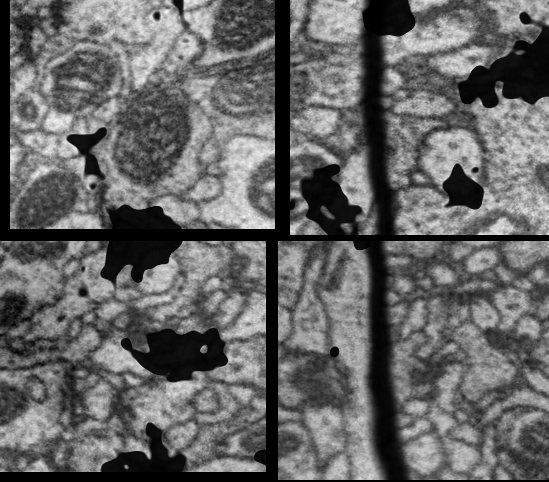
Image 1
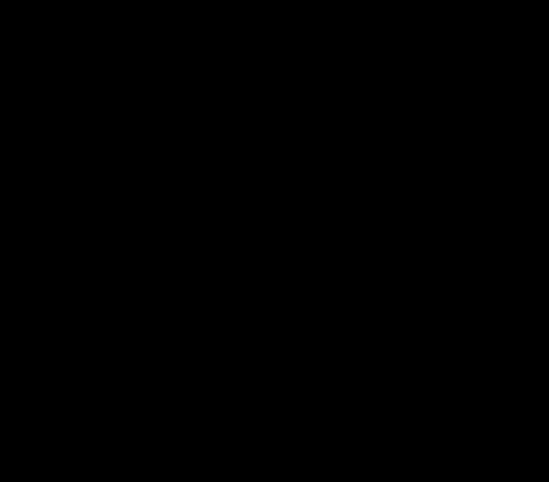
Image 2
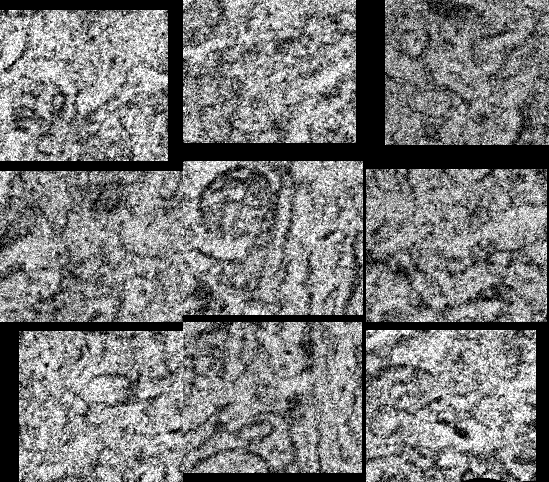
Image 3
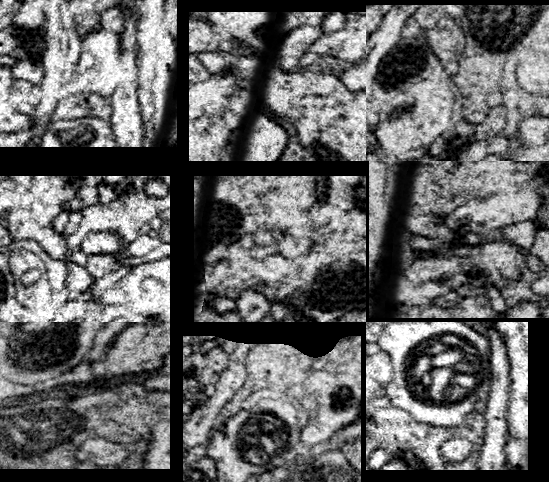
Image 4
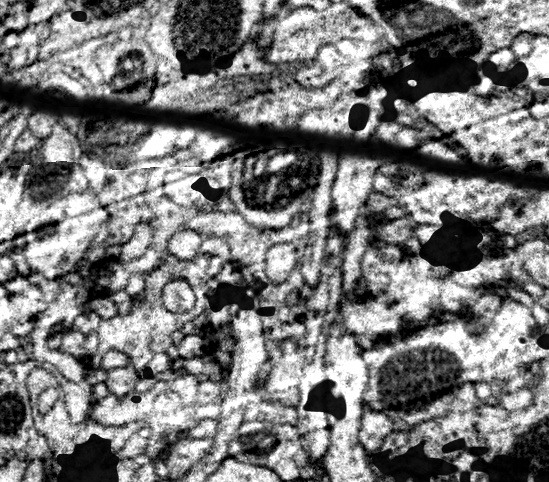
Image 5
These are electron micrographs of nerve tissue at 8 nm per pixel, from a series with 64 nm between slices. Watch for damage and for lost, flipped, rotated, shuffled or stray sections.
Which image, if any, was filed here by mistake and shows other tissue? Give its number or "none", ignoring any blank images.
none

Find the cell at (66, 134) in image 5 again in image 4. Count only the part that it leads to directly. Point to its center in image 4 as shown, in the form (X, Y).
(447, 41)

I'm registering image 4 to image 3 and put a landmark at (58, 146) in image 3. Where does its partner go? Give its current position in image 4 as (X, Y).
(280, 479)

